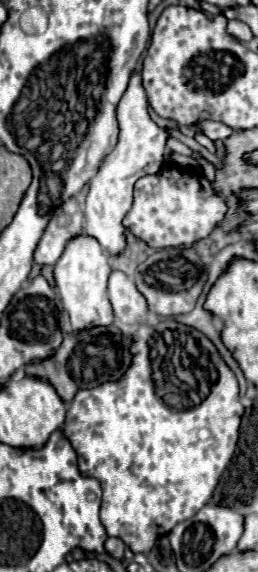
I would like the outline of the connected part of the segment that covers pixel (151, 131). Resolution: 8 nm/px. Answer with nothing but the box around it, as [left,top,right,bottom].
[84,73,170,255]

